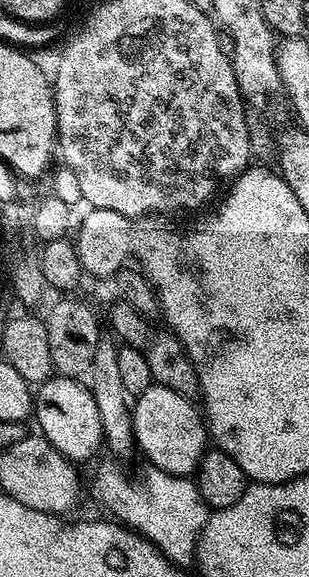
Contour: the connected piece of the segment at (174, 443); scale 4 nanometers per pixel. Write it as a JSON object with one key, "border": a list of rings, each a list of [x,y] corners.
{"border":[[[155,384],[148,386],[146,392],[135,395],[132,406],[135,449],[148,457],[149,467],[167,474],[195,475],[200,457],[209,445],[210,434],[201,411],[196,411],[192,403],[191,397],[184,397],[168,387]]]}

